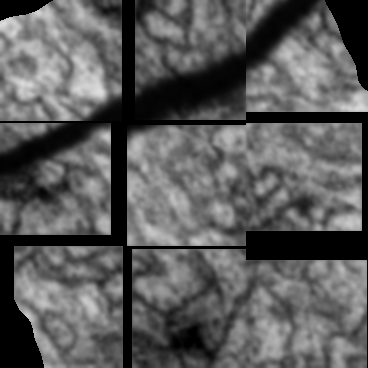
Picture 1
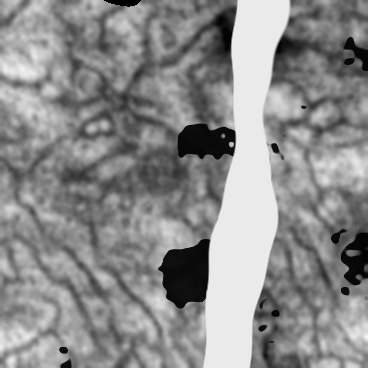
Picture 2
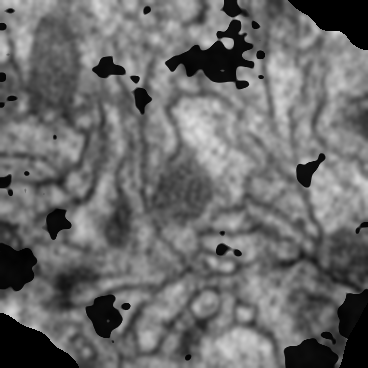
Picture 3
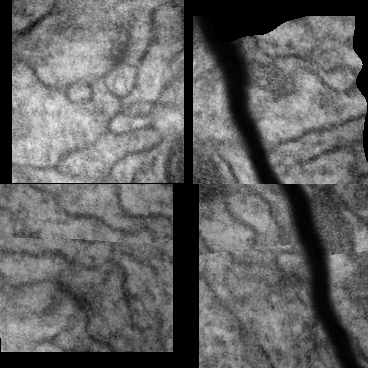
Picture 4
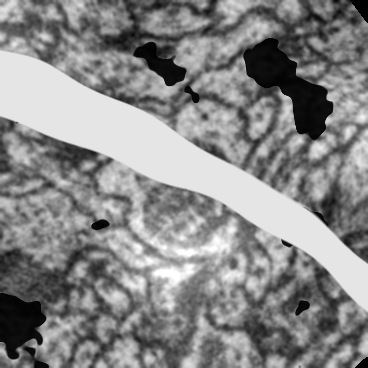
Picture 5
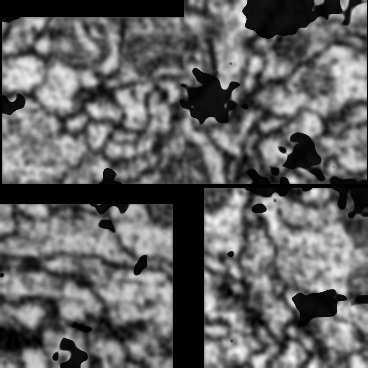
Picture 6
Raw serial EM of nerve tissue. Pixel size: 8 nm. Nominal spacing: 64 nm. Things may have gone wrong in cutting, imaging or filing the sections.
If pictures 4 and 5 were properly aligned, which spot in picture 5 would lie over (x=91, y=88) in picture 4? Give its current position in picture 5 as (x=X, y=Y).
(x=345, y=145)

